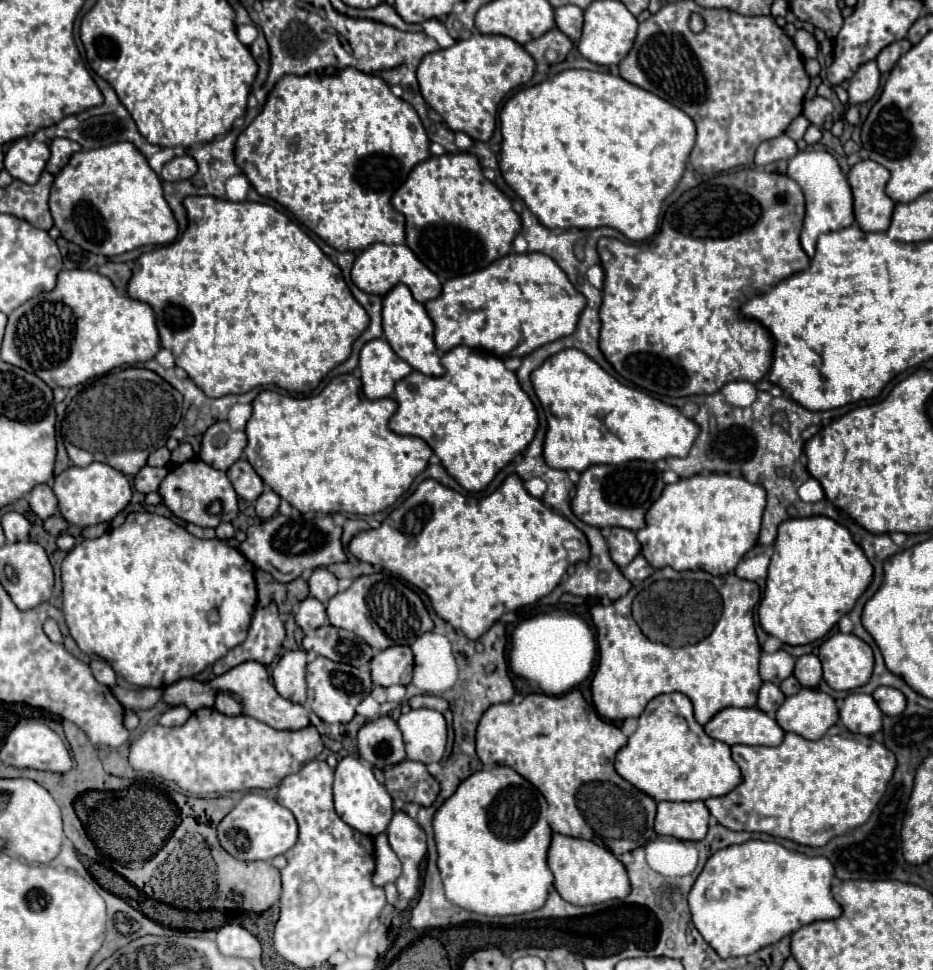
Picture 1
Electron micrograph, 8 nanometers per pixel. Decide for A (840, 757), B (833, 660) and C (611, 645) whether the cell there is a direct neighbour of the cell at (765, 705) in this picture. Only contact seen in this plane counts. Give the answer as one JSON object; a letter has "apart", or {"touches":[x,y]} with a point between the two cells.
{"A":"apart","B":"apart","C":{"touches":[757,694]}}

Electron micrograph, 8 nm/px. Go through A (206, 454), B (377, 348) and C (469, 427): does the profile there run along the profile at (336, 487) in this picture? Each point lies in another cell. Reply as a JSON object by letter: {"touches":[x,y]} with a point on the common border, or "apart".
{"A":{"touches":[246,443]},"B":{"touches":[368,397]},"C":{"touches":[407,434]}}

